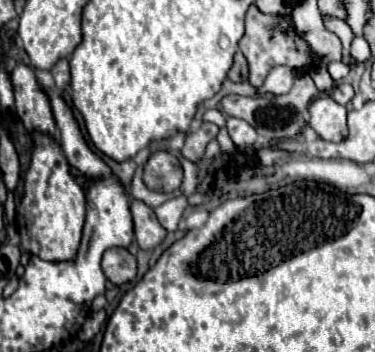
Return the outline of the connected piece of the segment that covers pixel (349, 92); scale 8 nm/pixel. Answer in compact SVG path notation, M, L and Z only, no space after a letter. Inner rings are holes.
M340 83L340 85L334 87L332 97L334 97L338 103L346 105L346 103L350 103L352 97L354 97L354 89L352 89L352 85L348 85L348 83Z

